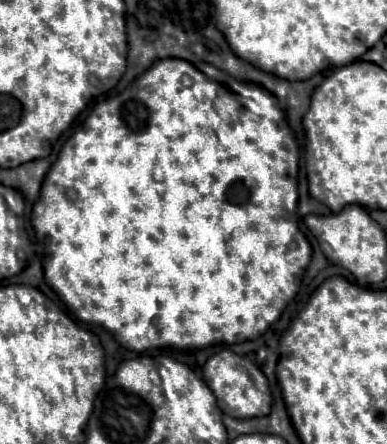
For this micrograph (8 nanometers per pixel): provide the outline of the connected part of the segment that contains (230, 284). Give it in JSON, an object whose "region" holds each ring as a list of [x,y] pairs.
{"region":[[[165,58],[165,60],[157,60],[157,62],[155,62],[155,64],[153,64],[153,66],[151,66],[151,68],[149,68],[149,70],[145,70],[145,72],[143,72],[143,74],[141,74],[141,76],[139,76],[139,78],[137,78],[137,82],[135,82],[135,84],[133,84],[133,86],[131,86],[131,88],[127,88],[127,90],[123,90],[123,92],[121,92],[121,94],[115,94],[115,96],[109,96],[109,98],[107,98],[107,100],[103,100],[103,102],[99,102],[99,104],[97,104],[97,106],[95,106],[95,108],[93,108],[93,110],[91,110],[91,114],[89,114],[89,116],[87,116],[87,118],[85,118],[85,122],[83,122],[83,126],[81,126],[81,128],[79,128],[79,130],[77,130],[77,132],[75,132],[75,134],[73,134],[73,136],[71,136],[71,138],[69,138],[69,140],[67,140],[67,142],[65,142],[65,144],[63,144],[63,148],[61,148],[61,152],[59,152],[59,158],[57,158],[57,162],[55,162],[55,164],[53,164],[53,166],[51,166],[51,170],[49,170],[49,172],[47,172],[47,176],[45,176],[45,180],[43,180],[43,186],[41,186],[41,198],[39,198],[39,202],[37,202],[37,204],[35,204],[35,208],[33,208],[33,228],[35,228],[35,233],[36,233],[36,237],[37,237],[37,240],[38,240],[38,241],[39,241],[39,242],[41,242],[41,243],[42,243],[42,244],[44,244],[44,245],[45,245],[45,247],[46,247],[46,249],[45,249],[45,250],[44,250],[44,253],[45,253],[45,254],[46,254],[46,255],[45,255],[45,257],[44,257],[44,274],[45,274],[45,279],[46,279],[46,280],[47,280],[47,282],[48,282],[48,283],[49,283],[49,285],[50,285],[50,286],[51,286],[51,287],[52,287],[52,288],[53,288],[53,289],[54,289],[54,290],[55,290],[55,291],[56,291],[56,292],[57,292],[57,293],[58,293],[58,295],[59,295],[59,296],[60,296],[60,297],[61,297],[61,299],[62,299],[62,300],[63,300],[63,302],[64,302],[64,303],[65,303],[65,305],[66,305],[66,306],[67,306],[67,308],[68,308],[68,310],[69,310],[69,311],[71,311],[71,312],[72,312],[72,313],[73,313],[73,314],[74,314],[74,315],[75,315],[75,316],[76,316],[76,318],[77,318],[77,319],[78,319],[78,320],[82,320],[82,321],[84,321],[84,322],[87,322],[87,323],[93,323],[93,324],[99,324],[99,326],[103,326],[103,328],[107,328],[107,330],[109,330],[109,332],[113,332],[113,334],[115,334],[115,340],[117,340],[117,342],[119,342],[119,344],[121,344],[121,346],[125,346],[125,348],[131,348],[131,350],[137,350],[137,352],[143,352],[143,350],[151,350],[151,348],[163,348],[163,346],[170,346],[170,347],[175,347],[175,348],[207,348],[207,346],[213,346],[213,344],[237,344],[237,342],[245,342],[245,340],[255,340],[255,338],[257,338],[257,336],[261,336],[261,334],[263,334],[263,332],[265,332],[265,330],[267,330],[267,328],[269,328],[269,326],[271,326],[271,324],[273,324],[273,322],[276,322],[276,321],[277,321],[277,320],[278,320],[278,319],[279,319],[279,316],[281,316],[281,314],[282,314],[282,312],[283,312],[283,310],[285,310],[285,308],[286,308],[286,306],[287,306],[287,305],[288,305],[288,304],[289,304],[289,303],[290,303],[290,302],[291,302],[291,301],[292,301],[292,300],[293,300],[293,299],[294,299],[294,297],[295,297],[295,296],[296,296],[296,294],[297,294],[297,291],[298,291],[298,288],[299,288],[299,284],[300,284],[300,279],[299,279],[299,276],[302,276],[302,274],[303,274],[303,272],[304,272],[304,270],[305,270],[305,268],[307,268],[307,264],[309,264],[309,260],[311,260],[311,246],[309,246],[309,242],[307,242],[307,238],[305,238],[305,234],[303,234],[303,232],[301,232],[301,230],[299,230],[299,218],[297,218],[297,164],[299,164],[299,150],[297,150],[297,144],[295,144],[295,138],[293,138],[293,132],[291,132],[291,128],[289,128],[289,126],[288,126],[288,125],[287,125],[287,122],[285,122],[285,120],[284,120],[284,117],[285,117],[285,114],[284,114],[284,113],[283,113],[283,112],[282,112],[282,110],[281,110],[281,109],[280,109],[280,108],[279,108],[279,107],[278,107],[278,105],[277,105],[277,102],[276,102],[276,99],[275,99],[275,98],[274,98],[274,96],[273,96],[273,100],[275,100],[275,102],[271,102],[271,104],[269,104],[269,102],[257,102],[257,100],[255,100],[255,98],[247,98],[247,96],[245,96],[245,97],[243,97],[243,96],[241,96],[241,95],[238,95],[238,94],[237,94],[237,93],[235,93],[235,92],[233,92],[233,91],[231,91],[231,90],[229,90],[229,88],[225,88],[225,86],[223,86],[223,84],[219,84],[219,82],[215,82],[215,80],[211,80],[211,78],[207,78],[207,76],[205,76],[205,74],[203,74],[203,72],[199,72],[199,70],[197,70],[197,68],[195,68],[195,66],[193,66],[193,64],[191,64],[191,62],[187,62],[187,60],[179,60],[179,58]]]}

